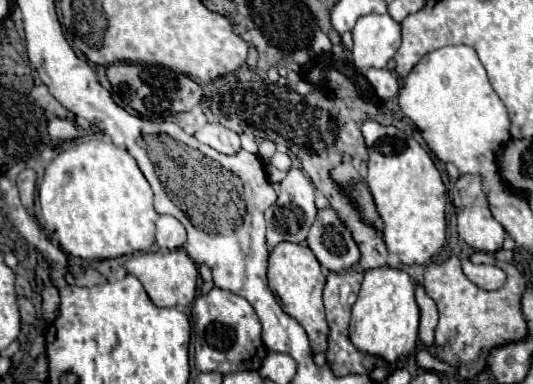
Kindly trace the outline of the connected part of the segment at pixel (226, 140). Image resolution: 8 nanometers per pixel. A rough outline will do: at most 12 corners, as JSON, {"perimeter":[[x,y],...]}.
{"perimeter":[[221,123],[203,125],[195,139],[233,155],[239,135]]}

